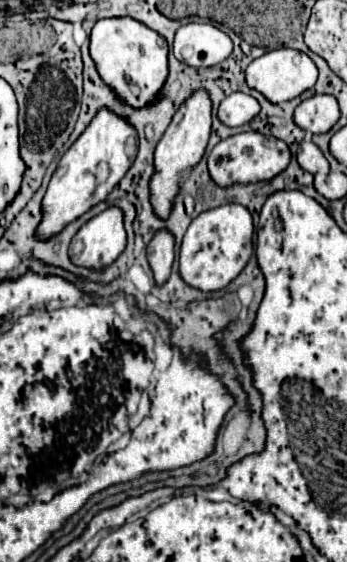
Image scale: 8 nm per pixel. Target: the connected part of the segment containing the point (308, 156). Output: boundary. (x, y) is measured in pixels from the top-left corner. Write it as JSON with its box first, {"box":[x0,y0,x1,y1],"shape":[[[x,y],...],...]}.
{"box":[298,139,328,175],"shape":[[[304,139],[300,149],[298,149],[298,163],[302,165],[302,169],[310,171],[312,175],[316,173],[328,173],[328,161],[326,157],[322,159],[318,147],[310,141],[310,139]]]}

